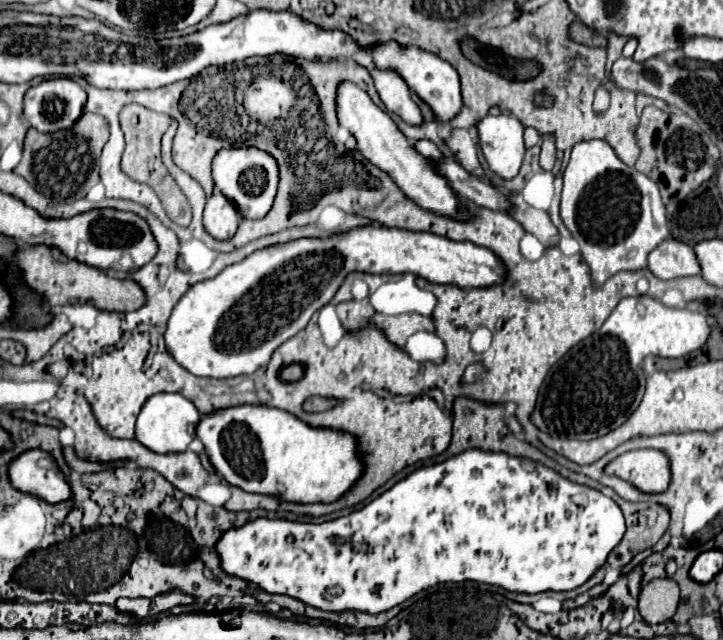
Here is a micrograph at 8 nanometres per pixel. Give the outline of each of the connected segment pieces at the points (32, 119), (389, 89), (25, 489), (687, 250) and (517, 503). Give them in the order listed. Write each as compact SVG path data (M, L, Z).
M68 77L48 79L48 81L42 81L28 89L28 93L24 97L24 117L36 131L42 131L42 133L70 131L72 123L76 123L76 119L80 119L84 103L86 103L86 91L76 81L72 81Z
M372 69L370 73L374 77L374 83L376 83L376 89L380 93L380 99L386 105L388 111L396 113L408 125L422 125L424 123L422 111L412 101L408 85L394 71Z
M40 449L24 451L16 459L12 459L10 465L8 465L8 477L10 477L10 483L12 483L14 489L18 489L22 493L36 495L36 497L40 497L40 499L44 499L48 503L60 503L60 501L66 501L66 499L72 497L68 481L60 473L56 461L46 451L40 451Z
M666 239L658 249L654 249L648 257L648 269L660 279L676 279L686 275L700 275L700 263L696 263L696 255L690 245L680 243L676 239Z
M462 451L460 455L454 455L442 463L430 465L430 467L420 467L394 483L388 491L372 499L368 505L364 505L358 511L352 511L350 515L344 515L340 519L324 521L324 523L298 523L298 521L288 521L288 519L266 519L258 517L254 521L244 523L242 527L230 527L220 535L216 541L214 551L220 555L220 567L224 567L224 573L236 575L244 581L256 583L262 591L266 593L282 593L288 597L294 597L306 605L324 609L324 611L364 611L364 613L382 613L398 603L404 603L412 595L420 593L422 589L434 587L438 583L460 583L460 581L480 581L486 585L496 585L506 591L514 593L542 593L542 591L570 591L580 587L590 579L590 575L604 565L608 553L620 543L622 535L626 531L624 525L624 515L620 507L600 491L572 483L570 479L562 477L560 473L544 467L542 463L530 461L530 459L520 459L504 453L494 453L494 451Z

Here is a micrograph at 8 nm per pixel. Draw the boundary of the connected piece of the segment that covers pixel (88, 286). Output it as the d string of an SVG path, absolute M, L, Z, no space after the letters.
M32 245L28 249L16 251L18 267L22 269L24 283L38 293L38 297L48 305L64 305L64 303L80 303L94 305L102 311L136 311L144 305L144 293L138 283L130 279L114 279L100 273L96 267L86 263L68 259L60 249L46 245Z

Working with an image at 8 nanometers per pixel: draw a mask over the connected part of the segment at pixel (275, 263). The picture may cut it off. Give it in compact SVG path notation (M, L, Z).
M360 227L326 239L296 239L286 245L274 245L254 251L244 261L226 267L214 279L192 285L172 309L164 333L166 349L178 365L198 377L226 379L250 375L270 361L278 345L302 331L320 307L332 301L346 275L352 271L378 275L412 273L432 283L448 283L458 287L490 287L502 283L506 277L506 269L500 259L486 247L478 247L468 241L450 241L434 233L412 233L388 227Z

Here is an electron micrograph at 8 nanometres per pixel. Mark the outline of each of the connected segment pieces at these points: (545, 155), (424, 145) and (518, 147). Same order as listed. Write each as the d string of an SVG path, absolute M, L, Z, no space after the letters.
M544 135L544 139L542 139L542 153L540 153L540 167L544 171L552 171L554 161L556 161L554 139L552 139L552 135Z
M420 140L415 144L415 149L427 158L431 159L445 159L440 153L440 150L434 143L428 140Z
M510 113L486 115L476 123L480 149L488 167L502 179L512 179L518 175L524 159L524 127Z

